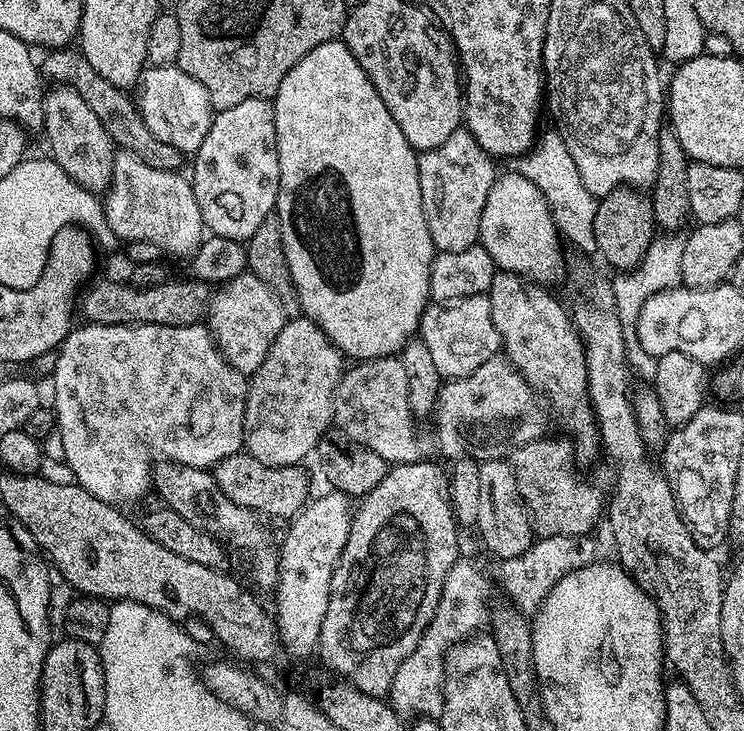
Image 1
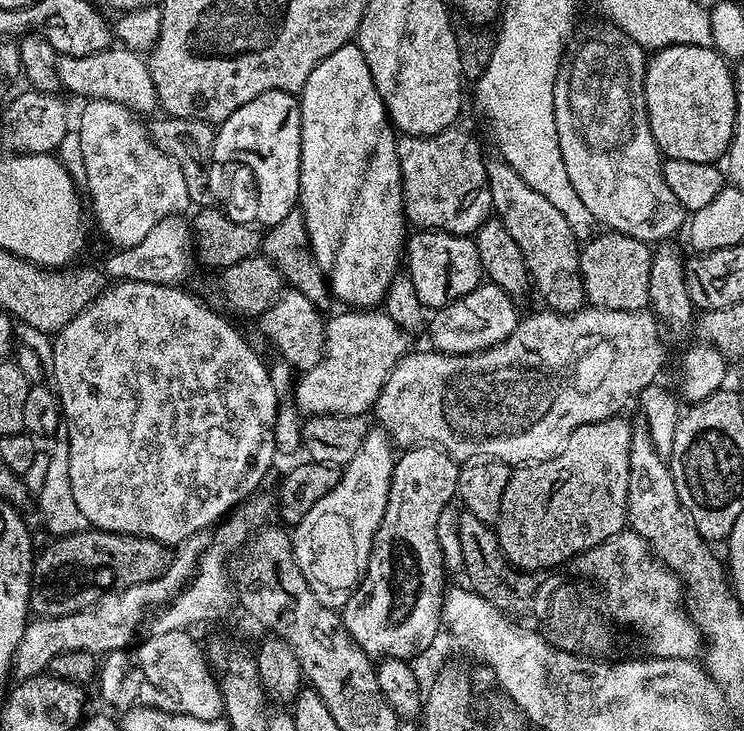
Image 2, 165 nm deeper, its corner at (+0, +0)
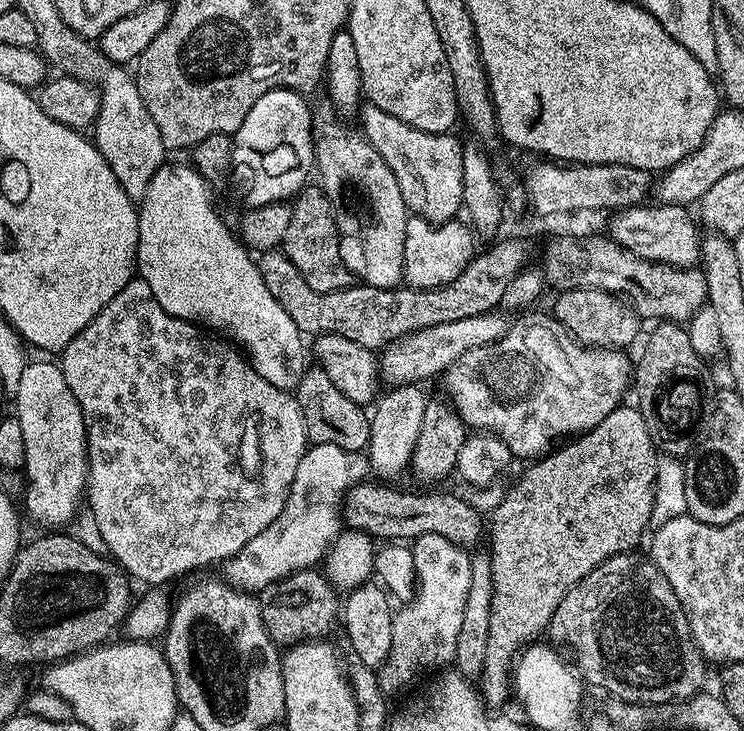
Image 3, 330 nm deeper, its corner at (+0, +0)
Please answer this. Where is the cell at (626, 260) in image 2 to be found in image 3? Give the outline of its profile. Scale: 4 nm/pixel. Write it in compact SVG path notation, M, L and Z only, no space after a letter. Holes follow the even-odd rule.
M570 288L561 291L557 296L560 297L557 298L556 305L550 308L551 315L581 344L594 348L624 350L629 347L627 344L635 342L642 320L623 296L597 288Z

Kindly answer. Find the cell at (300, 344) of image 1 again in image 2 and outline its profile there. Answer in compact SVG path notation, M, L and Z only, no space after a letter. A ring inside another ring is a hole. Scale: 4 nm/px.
M340 310L327 317L324 326L324 354L310 369L301 371L294 384L297 412L310 416L364 416L375 409L376 399L394 366L409 351L405 329L400 328L383 310Z

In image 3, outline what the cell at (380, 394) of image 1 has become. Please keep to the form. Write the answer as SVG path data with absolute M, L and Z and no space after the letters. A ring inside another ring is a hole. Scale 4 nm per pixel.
M547 311L536 312L533 316L528 316L525 320L520 320L511 325L508 333L502 338L498 338L498 342L490 342L486 346L478 346L474 350L466 350L466 354L462 354L450 365L446 379L448 379L448 396L456 413L464 419L465 425L469 429L479 430L482 432L492 432L498 438L502 438L502 442L506 442L506 446L510 446L513 457L532 456L528 458L539 458L549 451L557 443L555 442L559 436L568 436L564 438L572 438L577 434L583 434L590 431L594 426L598 426L598 422L602 422L602 418L606 418L606 414L610 414L616 408L621 407L624 391L629 391L630 381L634 376L634 364L630 359L628 361L628 352L617 350L614 348L594 348L585 346L580 343L576 337L571 336L564 327L559 324L555 316Z

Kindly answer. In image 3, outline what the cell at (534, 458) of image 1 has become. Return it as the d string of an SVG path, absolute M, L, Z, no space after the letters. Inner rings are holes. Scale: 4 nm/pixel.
M618 407L606 414L598 426L565 444L568 444L565 448L557 447L529 463L532 465L521 474L520 481L505 491L502 502L490 513L494 598L490 642L486 646L484 669L478 674L478 687L485 705L492 710L503 709L500 707L507 702L508 696L510 700L514 692L514 665L530 641L547 629L552 615L558 610L558 602L562 602L568 591L582 582L590 570L606 562L606 558L632 552L643 538L644 528L647 529L651 522L658 449L650 438L650 430L646 430L639 408Z

